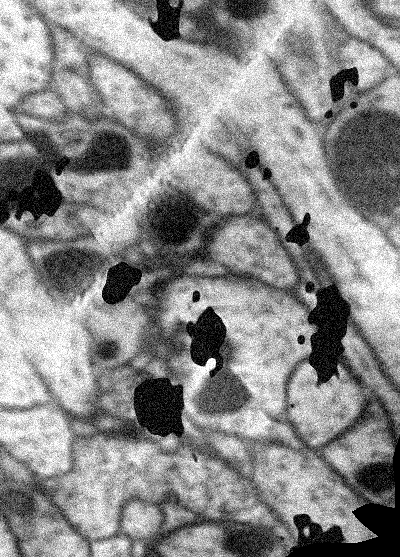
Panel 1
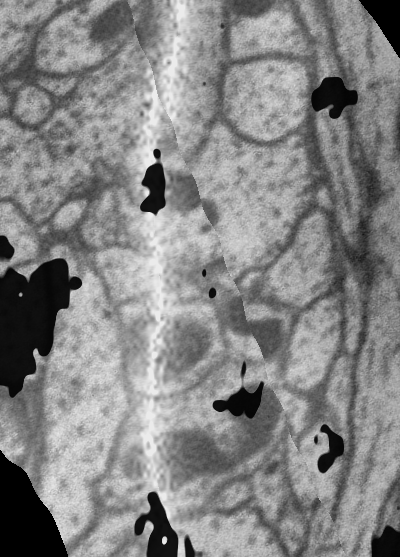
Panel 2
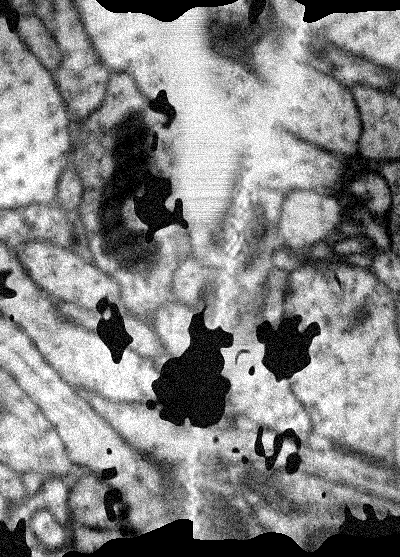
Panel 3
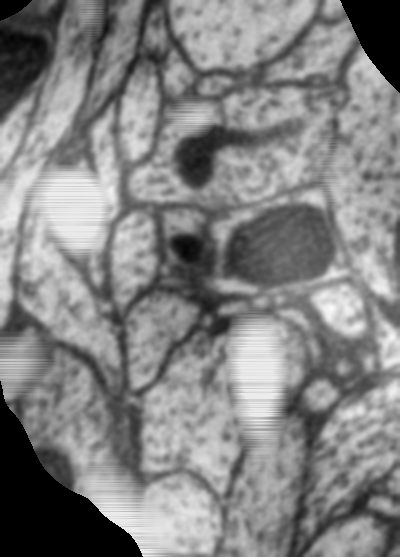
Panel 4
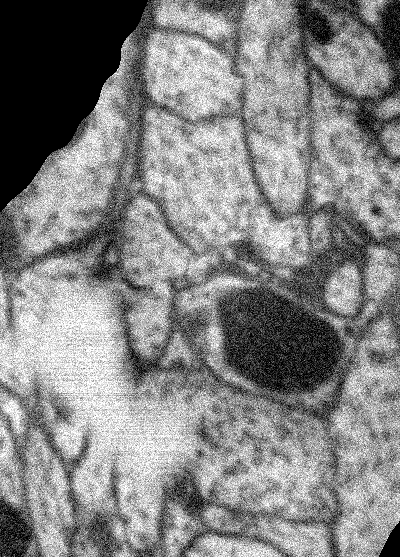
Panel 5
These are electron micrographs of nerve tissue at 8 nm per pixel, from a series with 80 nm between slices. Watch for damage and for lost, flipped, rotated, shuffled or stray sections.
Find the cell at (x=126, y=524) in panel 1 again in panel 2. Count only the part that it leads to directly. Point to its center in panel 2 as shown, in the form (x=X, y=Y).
(x=31, y=105)

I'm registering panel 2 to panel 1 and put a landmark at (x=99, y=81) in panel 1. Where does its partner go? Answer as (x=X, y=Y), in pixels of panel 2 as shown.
(x=293, y=468)

